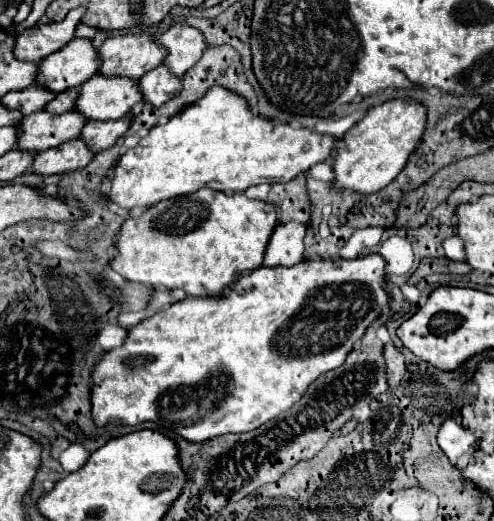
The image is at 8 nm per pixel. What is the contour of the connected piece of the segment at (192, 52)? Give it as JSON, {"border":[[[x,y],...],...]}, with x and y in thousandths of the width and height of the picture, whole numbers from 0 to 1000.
{"border":[[[352,46],[332,65],[312,65],[312,77],[336,96],[328,123],[360,150],[368,150],[405,115],[417,88],[409,65],[381,46]]]}

